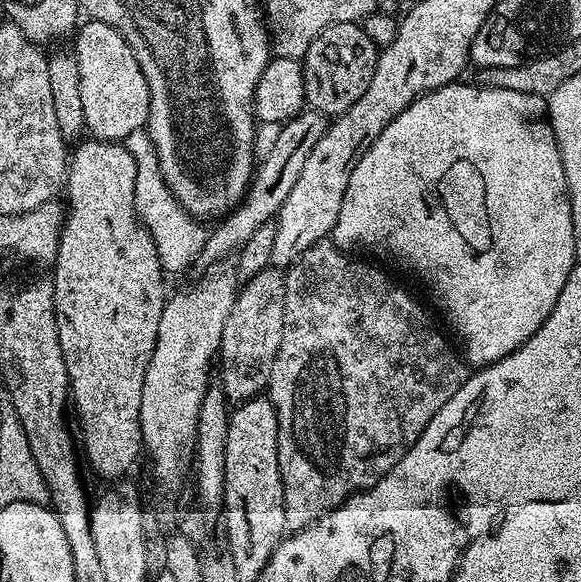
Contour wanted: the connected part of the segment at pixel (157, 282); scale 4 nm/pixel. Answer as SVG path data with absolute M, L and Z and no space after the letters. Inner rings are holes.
M94 137L76 147L79 148L76 151L74 148L69 155L65 184L66 215L59 231L60 243L53 264L55 320L61 353L65 357L69 399L83 426L81 447L86 462L87 459L91 462L97 474L111 479L107 481L115 481L126 476L123 474L141 455L141 385L145 385L145 369L149 369L149 357L153 357L157 325L161 325L161 313L167 304L169 291L163 288L165 272L158 259L154 239L135 214L137 165L132 153L122 142Z

